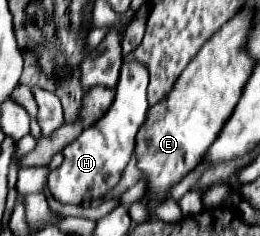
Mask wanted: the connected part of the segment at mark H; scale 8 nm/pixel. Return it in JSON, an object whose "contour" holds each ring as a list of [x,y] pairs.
{"contour":[[[139,62],[123,64],[117,94],[113,104],[109,106],[107,114],[101,120],[87,126],[77,140],[63,148],[63,162],[59,168],[51,170],[49,174],[49,192],[61,204],[85,204],[95,198],[103,198],[109,190],[117,186],[125,166],[133,156],[135,134],[145,120],[147,114],[147,82],[149,74],[147,68]]]}

